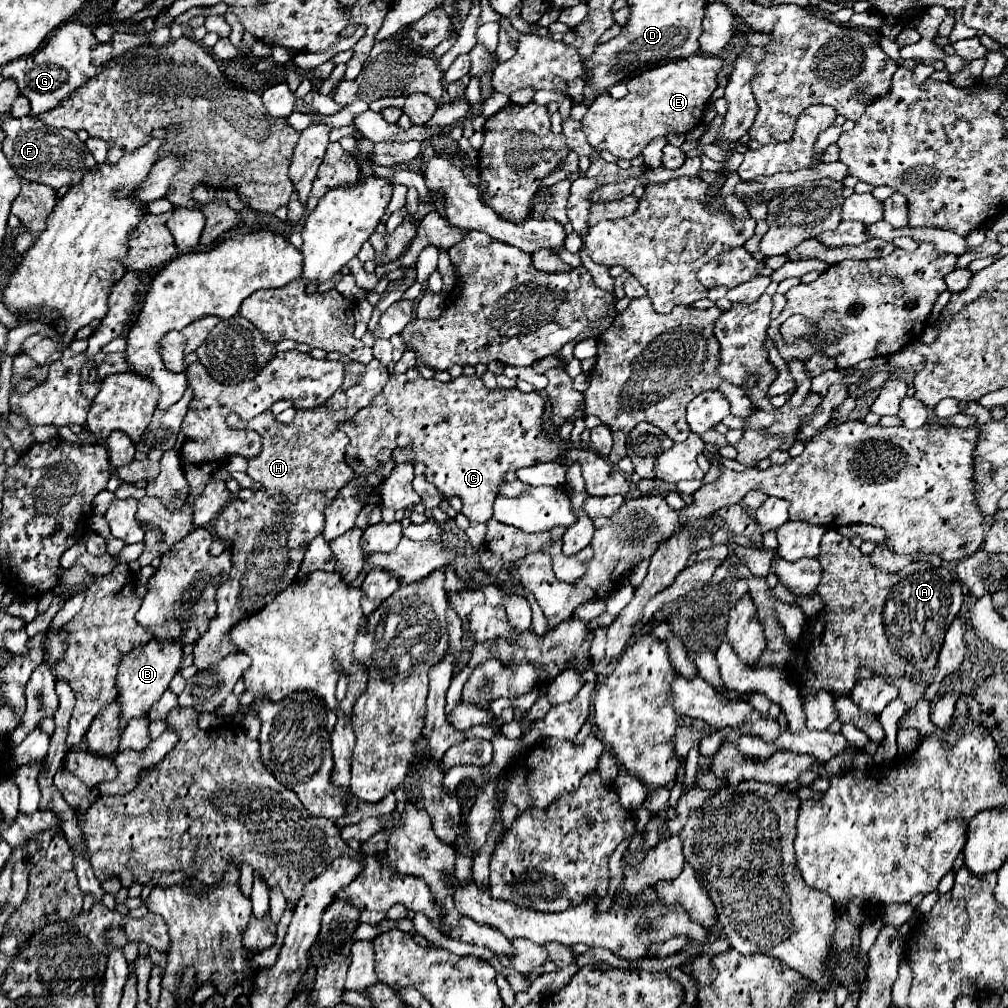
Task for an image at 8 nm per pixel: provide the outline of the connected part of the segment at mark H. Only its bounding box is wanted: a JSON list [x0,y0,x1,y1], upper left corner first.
[193,359,387,669]

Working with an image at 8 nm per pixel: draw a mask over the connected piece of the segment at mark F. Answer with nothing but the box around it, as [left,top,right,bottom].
[1,117,97,191]

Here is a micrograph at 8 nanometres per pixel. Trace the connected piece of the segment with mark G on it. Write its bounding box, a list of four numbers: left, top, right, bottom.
[1,21,133,115]

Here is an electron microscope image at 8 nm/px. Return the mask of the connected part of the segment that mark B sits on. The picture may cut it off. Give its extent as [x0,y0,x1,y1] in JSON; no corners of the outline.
[117,641,183,729]

